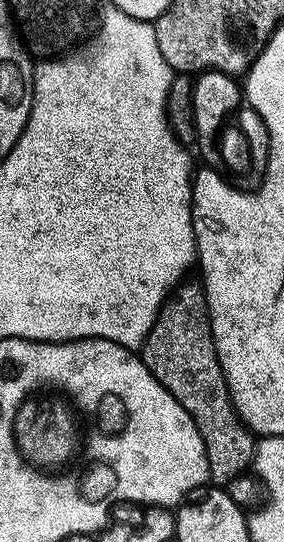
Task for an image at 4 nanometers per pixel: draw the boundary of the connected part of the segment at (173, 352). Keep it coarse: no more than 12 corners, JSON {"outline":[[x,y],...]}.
{"outline":[[183,283],[140,359],[204,438],[211,481],[251,471],[205,291]]}

